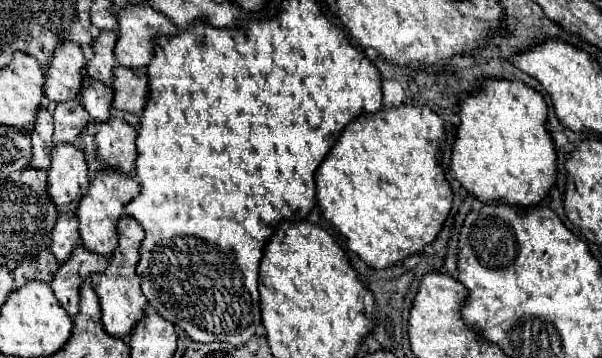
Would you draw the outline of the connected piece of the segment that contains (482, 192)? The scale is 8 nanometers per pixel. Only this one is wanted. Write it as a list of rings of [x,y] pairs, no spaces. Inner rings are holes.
[[[486,80],[482,90],[460,106],[460,126],[454,142],[450,172],[482,204],[504,202],[510,206],[538,206],[556,184],[556,150],[546,130],[546,102],[540,92],[520,80]]]

